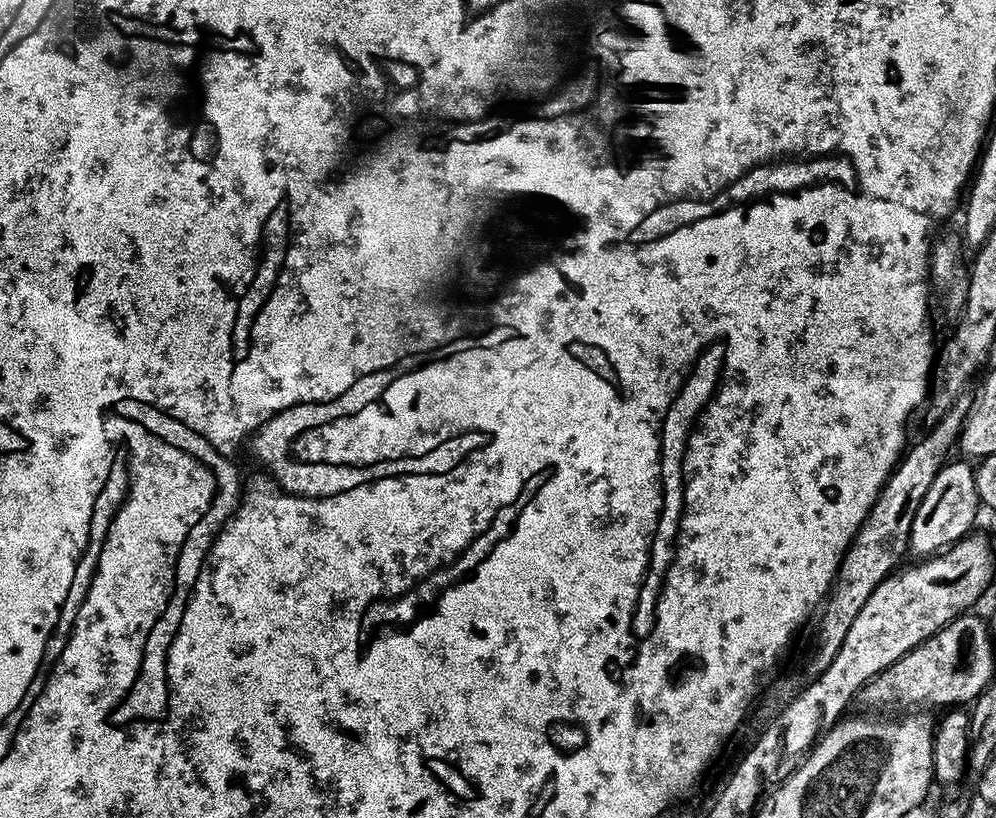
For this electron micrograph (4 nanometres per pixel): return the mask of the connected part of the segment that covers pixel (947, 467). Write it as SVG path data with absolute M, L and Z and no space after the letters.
M959 459L956 462L947 461L940 468L912 516L907 541L908 547L910 546L917 556L933 555L951 547L973 529L971 526L978 510L980 511L979 496L976 492L976 468L969 459Z

